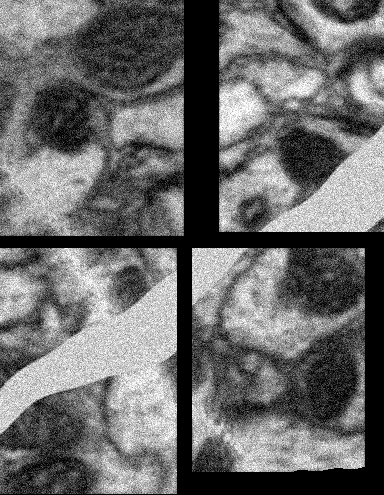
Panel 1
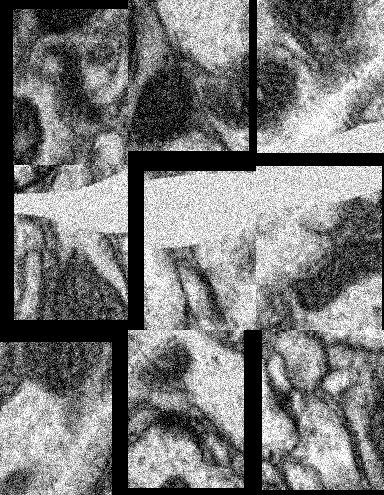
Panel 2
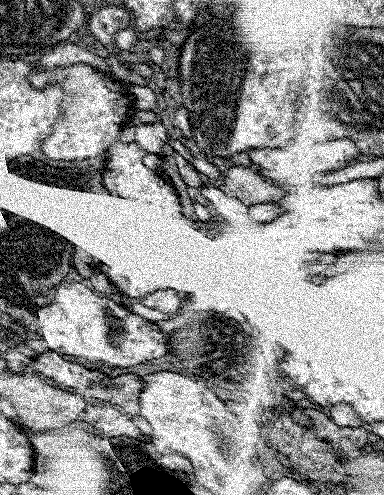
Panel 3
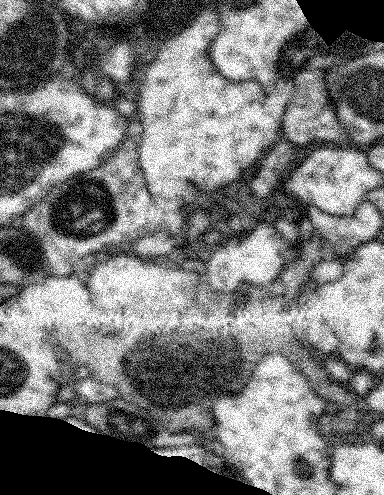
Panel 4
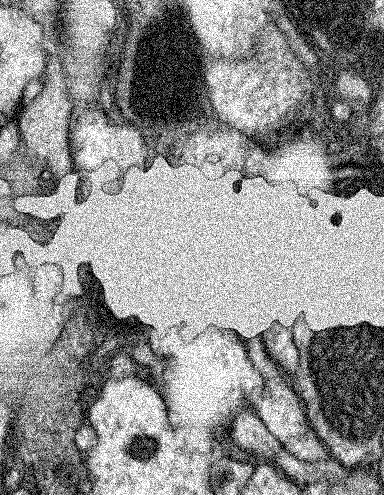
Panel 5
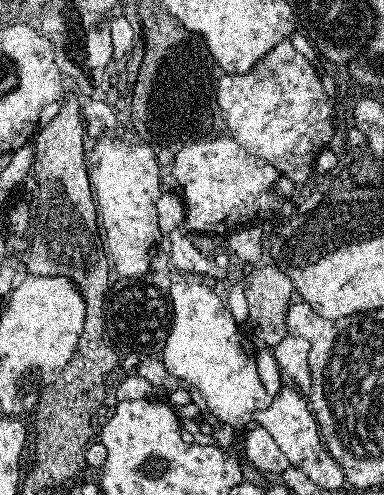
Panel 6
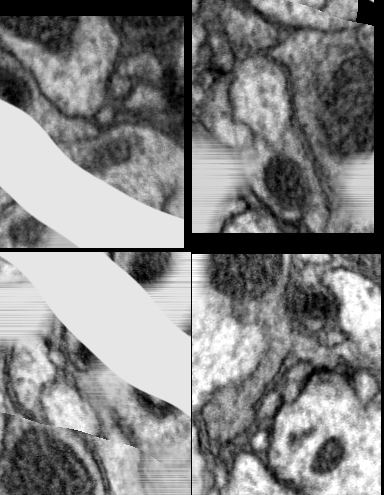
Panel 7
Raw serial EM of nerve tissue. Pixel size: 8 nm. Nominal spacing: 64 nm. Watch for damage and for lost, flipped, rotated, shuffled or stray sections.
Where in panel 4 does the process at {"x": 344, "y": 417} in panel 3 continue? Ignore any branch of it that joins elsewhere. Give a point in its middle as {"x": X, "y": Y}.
{"x": 363, "y": 382}

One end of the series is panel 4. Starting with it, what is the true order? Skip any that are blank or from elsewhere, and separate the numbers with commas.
4, 7, 1, 2, 6, 5, 3

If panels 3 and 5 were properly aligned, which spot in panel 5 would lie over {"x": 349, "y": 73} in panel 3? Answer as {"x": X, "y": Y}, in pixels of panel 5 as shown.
{"x": 355, "y": 335}

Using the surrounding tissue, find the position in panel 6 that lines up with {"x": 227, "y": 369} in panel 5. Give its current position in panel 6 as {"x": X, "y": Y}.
{"x": 241, "y": 390}

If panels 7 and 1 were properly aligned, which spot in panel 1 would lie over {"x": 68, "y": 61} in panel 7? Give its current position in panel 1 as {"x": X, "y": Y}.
{"x": 268, "y": 306}

